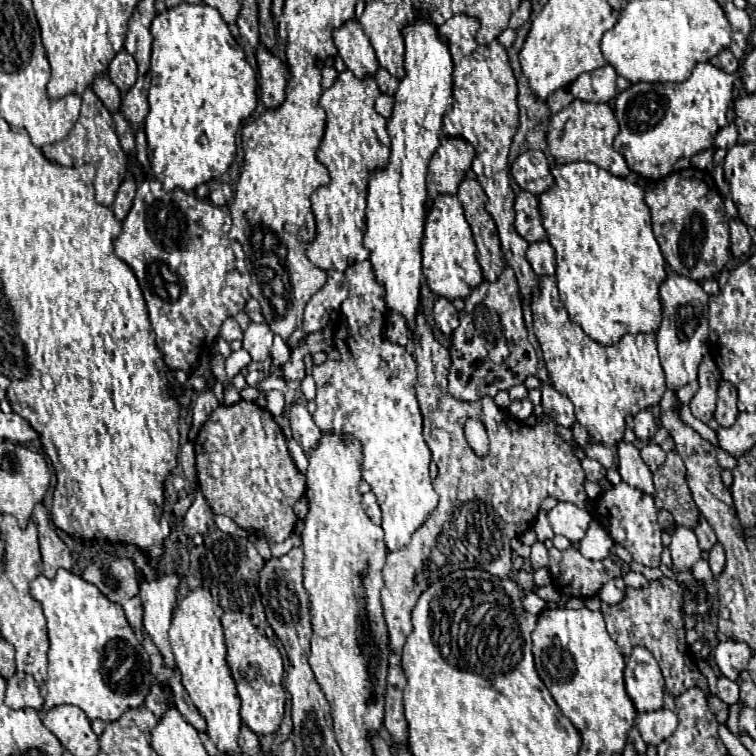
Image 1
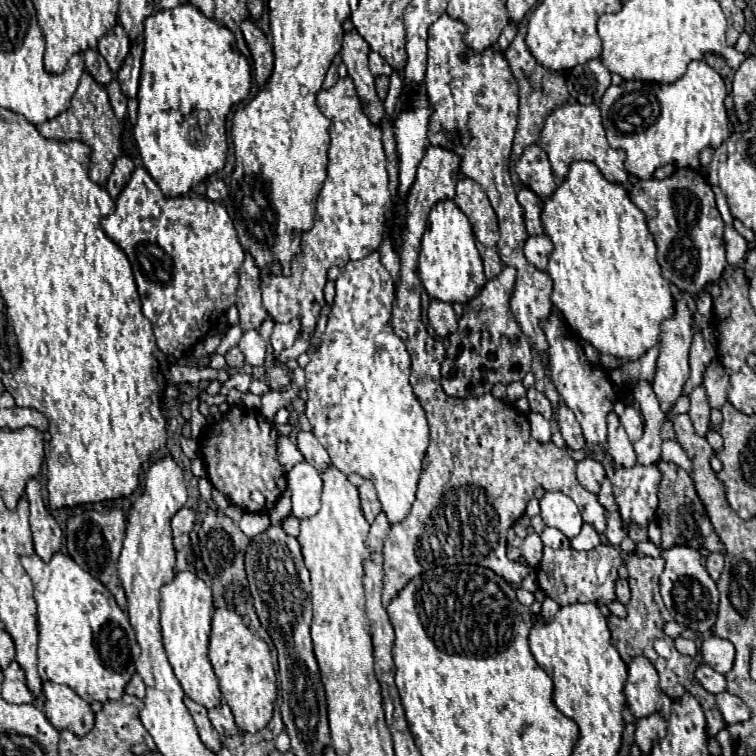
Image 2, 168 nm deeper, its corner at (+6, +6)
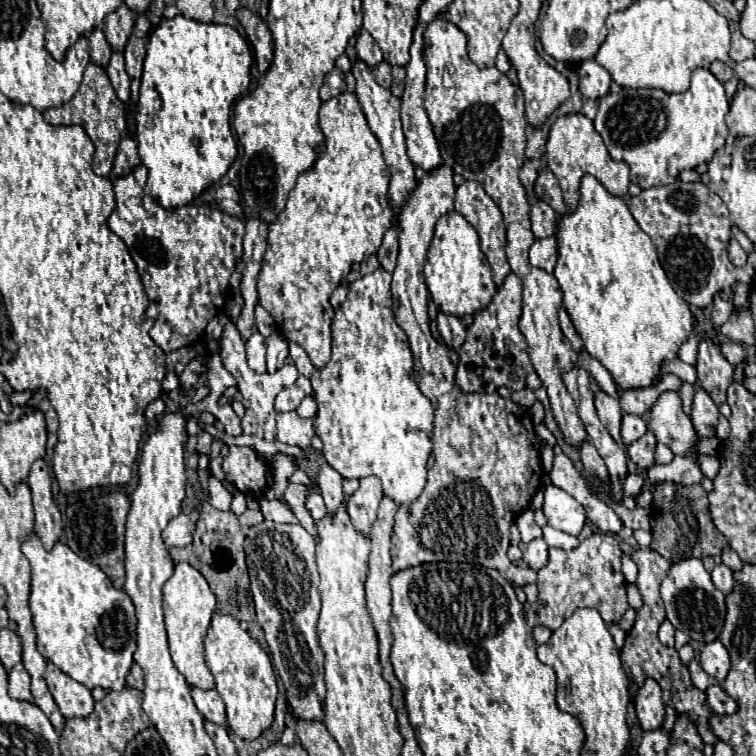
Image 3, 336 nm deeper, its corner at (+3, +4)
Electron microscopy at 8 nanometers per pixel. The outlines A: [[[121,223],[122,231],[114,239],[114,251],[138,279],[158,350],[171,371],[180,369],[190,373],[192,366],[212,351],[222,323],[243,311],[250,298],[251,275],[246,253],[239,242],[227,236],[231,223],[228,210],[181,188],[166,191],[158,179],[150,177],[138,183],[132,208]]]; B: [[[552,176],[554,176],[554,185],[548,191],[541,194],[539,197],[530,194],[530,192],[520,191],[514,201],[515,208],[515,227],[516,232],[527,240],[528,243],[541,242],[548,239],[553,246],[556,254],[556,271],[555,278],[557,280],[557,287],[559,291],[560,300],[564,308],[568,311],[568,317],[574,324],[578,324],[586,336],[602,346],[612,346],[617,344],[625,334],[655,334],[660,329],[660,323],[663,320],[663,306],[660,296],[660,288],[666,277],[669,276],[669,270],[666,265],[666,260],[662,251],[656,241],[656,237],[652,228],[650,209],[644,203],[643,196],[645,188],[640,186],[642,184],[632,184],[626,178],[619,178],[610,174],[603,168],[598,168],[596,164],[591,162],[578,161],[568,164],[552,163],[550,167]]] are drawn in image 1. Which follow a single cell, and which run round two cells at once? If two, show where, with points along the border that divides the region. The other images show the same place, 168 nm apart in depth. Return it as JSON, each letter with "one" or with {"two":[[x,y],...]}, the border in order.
{"A":"one","B":{"two":[[539,197],[539,214],[547,238]]}}

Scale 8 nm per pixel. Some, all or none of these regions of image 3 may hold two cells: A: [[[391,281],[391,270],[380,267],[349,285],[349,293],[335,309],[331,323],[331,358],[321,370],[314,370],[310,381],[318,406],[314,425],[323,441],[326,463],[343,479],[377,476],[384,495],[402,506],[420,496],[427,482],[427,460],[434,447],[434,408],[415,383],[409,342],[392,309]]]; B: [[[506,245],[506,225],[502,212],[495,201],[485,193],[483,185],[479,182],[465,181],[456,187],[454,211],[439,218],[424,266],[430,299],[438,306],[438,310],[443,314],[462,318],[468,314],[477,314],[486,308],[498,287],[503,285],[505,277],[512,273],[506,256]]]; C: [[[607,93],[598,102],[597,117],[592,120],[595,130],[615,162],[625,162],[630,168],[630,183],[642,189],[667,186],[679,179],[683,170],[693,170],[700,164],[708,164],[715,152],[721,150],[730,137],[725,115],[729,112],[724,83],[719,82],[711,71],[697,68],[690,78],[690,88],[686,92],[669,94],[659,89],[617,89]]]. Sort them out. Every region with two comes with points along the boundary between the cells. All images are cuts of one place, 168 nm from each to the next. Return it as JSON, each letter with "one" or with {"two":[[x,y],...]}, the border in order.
{"A":"one","B":{"two":[[454,211],[476,231],[480,249],[490,266],[492,281],[497,287]]},"C":"one"}

